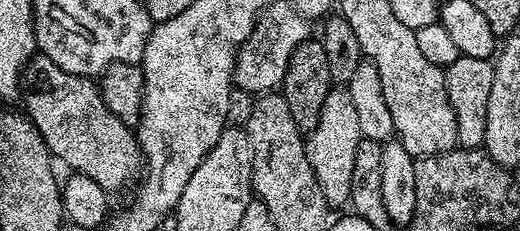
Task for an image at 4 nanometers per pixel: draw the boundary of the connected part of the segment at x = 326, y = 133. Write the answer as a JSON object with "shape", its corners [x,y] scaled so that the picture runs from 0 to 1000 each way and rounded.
{"shape":[[[637,377],[635,403],[623,424],[623,450],[615,459],[608,545],[592,576],[588,628],[596,714],[629,887],[663,887],[671,870],[677,823],[677,719],[685,719],[685,632],[692,632],[696,602],[700,593],[692,563],[692,524],[671,377]]]}

